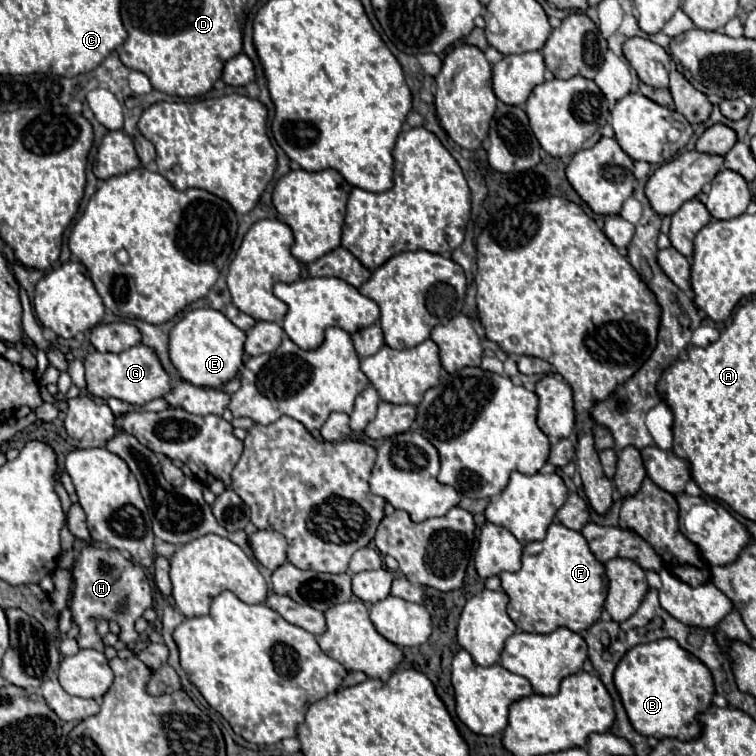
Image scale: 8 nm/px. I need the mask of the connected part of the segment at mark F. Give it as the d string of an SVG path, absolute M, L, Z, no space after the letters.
M559 522L547 530L547 538L529 542L523 548L523 566L519 572L499 574L503 590L509 594L507 614L523 632L549 634L561 626L583 632L599 620L607 598L605 566L593 556L581 532Z

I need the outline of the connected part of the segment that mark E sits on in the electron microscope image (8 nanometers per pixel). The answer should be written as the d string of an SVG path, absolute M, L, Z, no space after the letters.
M199 308L199 310L191 310L171 330L169 352L183 380L195 386L223 388L231 378L237 376L243 364L245 338L247 338L245 332L237 328L223 312L213 310L213 308Z

